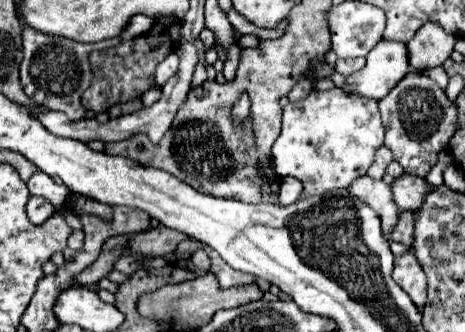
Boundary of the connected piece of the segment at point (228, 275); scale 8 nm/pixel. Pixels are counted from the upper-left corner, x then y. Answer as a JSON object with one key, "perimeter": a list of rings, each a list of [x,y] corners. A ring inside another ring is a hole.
{"perimeter":[[[205,246],[203,250],[209,254],[209,258],[211,258],[211,272],[217,276],[217,280],[219,280],[219,284],[221,284],[223,288],[241,286],[241,284],[251,284],[251,282],[255,282],[253,276],[229,268],[229,264],[225,264],[225,260],[221,260],[221,256],[219,256],[213,248]]]}

